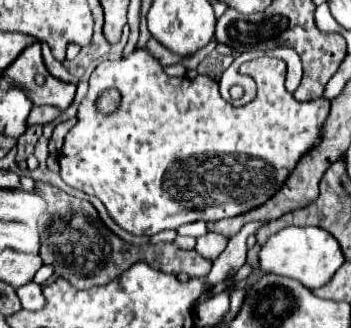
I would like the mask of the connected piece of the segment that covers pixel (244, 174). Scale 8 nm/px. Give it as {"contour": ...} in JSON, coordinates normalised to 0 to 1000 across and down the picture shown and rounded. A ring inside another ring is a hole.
{"contour":[[[396,146],[333,189],[288,189],[254,238],[254,280],[219,323],[219,378],[197,396],[174,457],[179,555],[276,598],[311,659],[390,720],[436,720],[476,695],[499,701],[556,671],[658,665],[744,628],[795,579],[840,494],[909,433],[909,384],[932,360],[937,305],[846,311],[812,274],[812,189],[795,177],[744,171],[692,192],[681,220],[721,235],[732,290],[709,317],[670,329],[630,299],[624,256],[595,232],[567,226],[556,244],[476,232],[419,146]],[[311,268],[345,287],[345,317],[328,341],[293,348],[271,317]]]}

